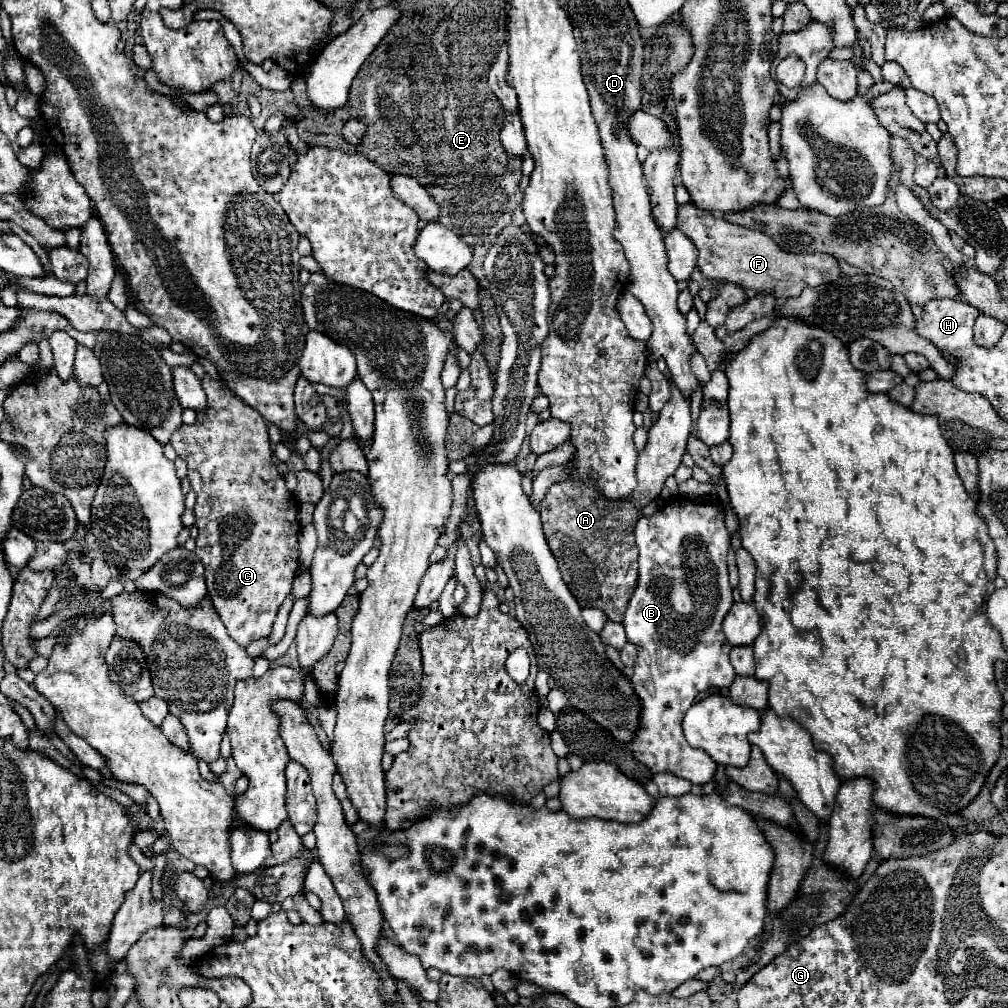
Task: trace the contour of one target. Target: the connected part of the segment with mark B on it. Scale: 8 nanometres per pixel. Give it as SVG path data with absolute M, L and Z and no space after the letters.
M668 502L662 510L658 510L656 514L652 516L640 516L638 518L638 524L636 524L636 546L640 550L640 556L638 556L638 564L640 564L640 572L638 572L638 586L628 602L628 608L626 608L626 614L624 614L624 628L626 628L626 638L628 642L632 642L638 650L636 654L636 662L634 662L634 668L632 668L632 676L630 676L630 682L634 686L634 692L638 692L638 698L642 702L642 726L638 726L638 734L634 734L634 742L632 742L632 754L638 762L646 764L648 770L652 774L658 774L658 772L670 772L678 778L684 778L684 780L690 780L692 784L706 784L714 772L716 772L716 762L702 750L698 748L692 748L684 734L682 734L682 718L686 714L686 710L694 704L696 696L708 688L724 688L724 686L730 686L732 680L736 678L736 672L730 664L730 650L732 650L732 644L724 638L722 634L722 620L724 616L728 614L730 606L734 604L732 600L732 586L728 582L728 568L726 568L726 554L728 554L728 548L730 548L730 538L728 538L728 532L726 532L726 526L724 526L724 510L720 508L720 504L694 504L694 502Z

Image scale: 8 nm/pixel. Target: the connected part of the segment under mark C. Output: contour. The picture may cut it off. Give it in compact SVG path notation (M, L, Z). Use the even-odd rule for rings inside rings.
M204 374L202 378L202 388L206 392L206 410L202 414L196 414L196 422L194 424L182 424L170 438L176 454L188 462L188 480L190 480L190 486L192 490L196 492L196 508L194 508L194 514L196 514L196 526L200 530L198 538L196 538L196 556L202 560L204 564L204 574L206 574L206 588L208 588L208 594L212 598L212 604L218 612L218 616L222 618L228 634L240 644L240 646L248 646L250 642L258 640L258 638L266 638L270 636L272 632L272 626L274 626L274 620L276 620L276 614L282 606L282 602L286 600L286 596L292 592L292 580L300 568L298 564L298 532L300 532L300 524L298 524L298 500L294 498L294 494L288 492L286 484L284 484L284 478L280 476L276 464L272 462L272 446L270 446L270 440L268 440L268 426L266 426L266 420L256 412L252 410L250 406L246 406L240 398L232 396L232 394L224 394L228 390L222 388L222 384L218 380L214 380L210 374ZM224 472L248 472L248 474L234 474L230 476L226 482L224 482Z

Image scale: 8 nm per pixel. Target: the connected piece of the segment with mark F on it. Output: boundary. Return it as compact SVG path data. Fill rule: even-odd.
M692 202L678 206L678 226L686 238L690 238L698 250L698 268L704 278L718 282L732 282L742 288L760 292L772 292L778 300L798 296L806 286L820 286L834 282L840 276L836 258L830 254L788 254L778 250L770 236L758 230L746 230L730 224L720 216L696 208Z

